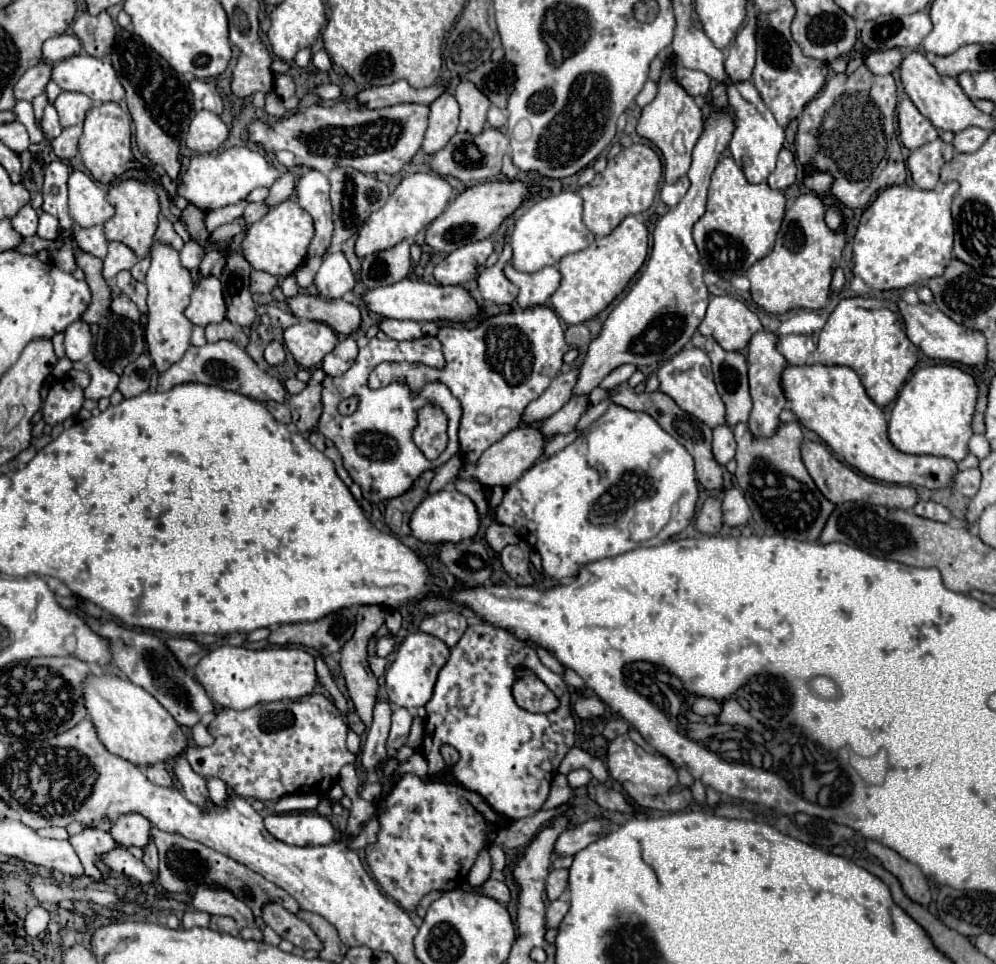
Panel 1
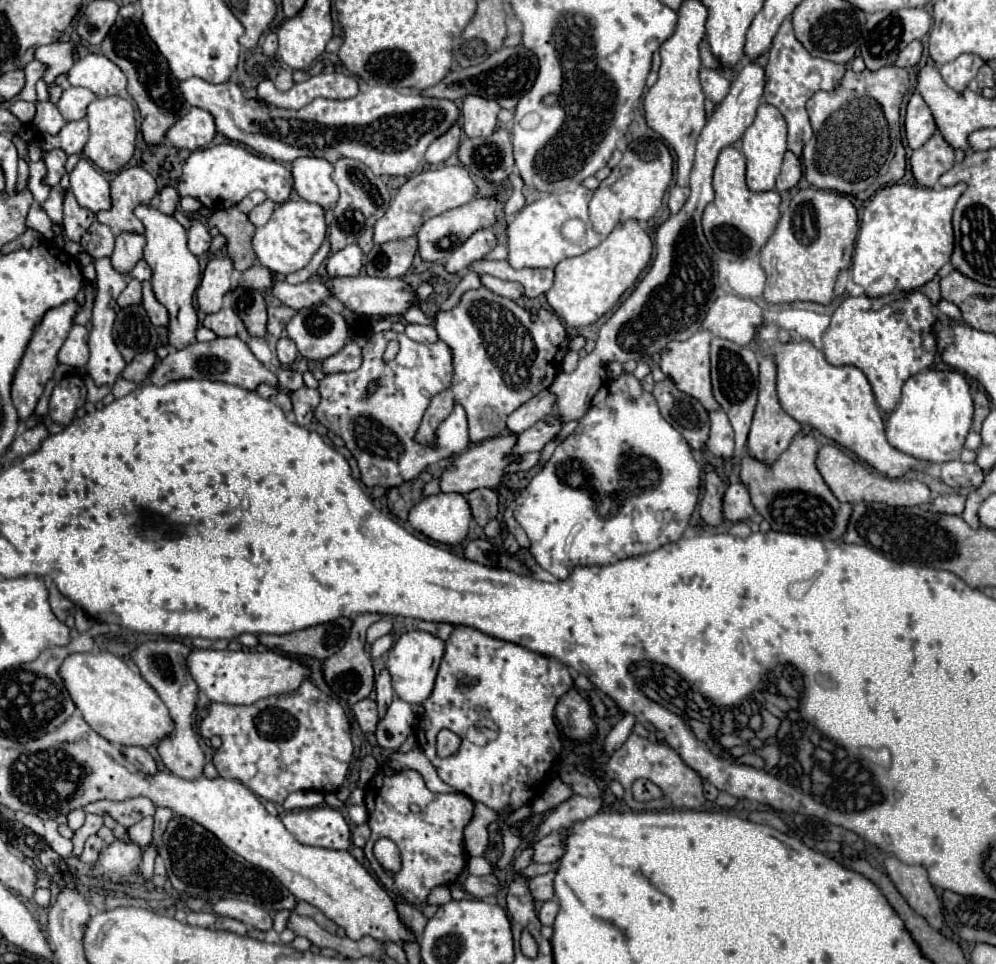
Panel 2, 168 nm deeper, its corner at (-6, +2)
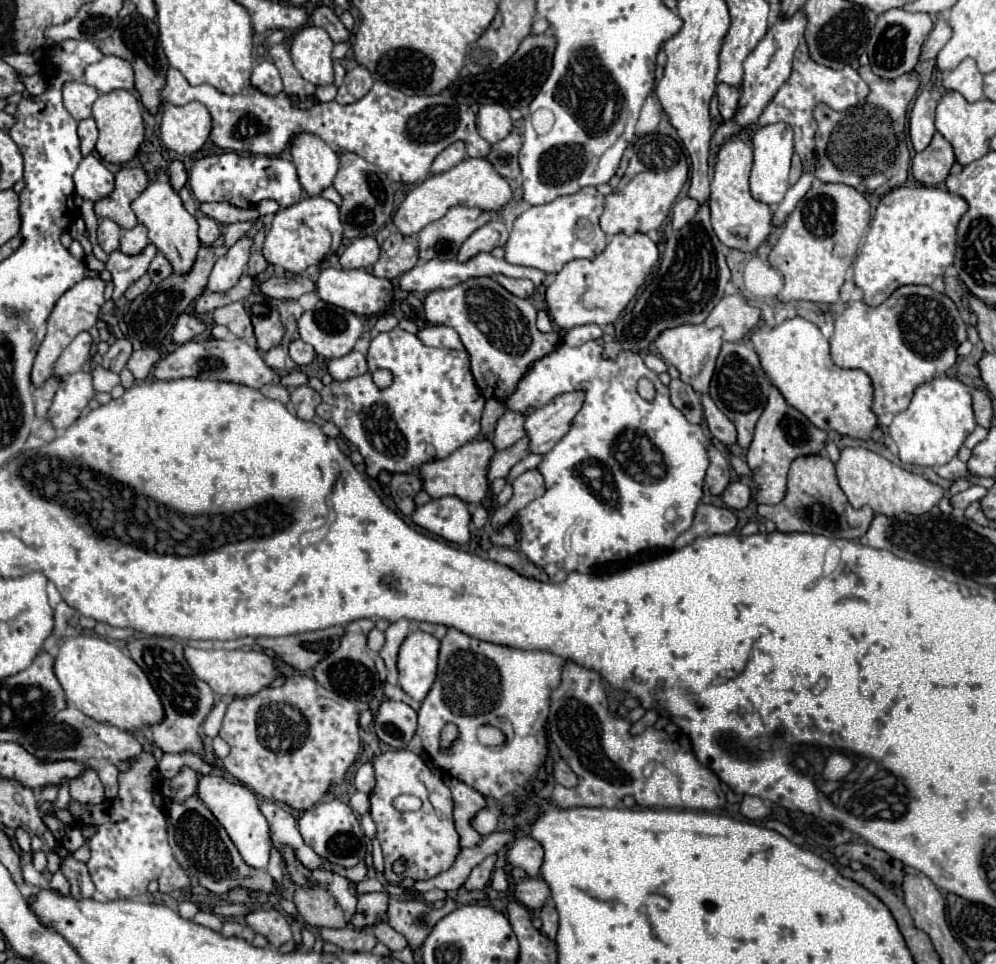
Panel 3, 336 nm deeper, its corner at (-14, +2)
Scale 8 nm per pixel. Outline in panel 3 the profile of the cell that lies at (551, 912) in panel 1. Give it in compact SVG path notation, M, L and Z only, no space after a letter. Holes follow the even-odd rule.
M548 902L548 904L542 906L540 918L542 918L542 923L539 918L535 918L533 920L533 926L536 929L540 929L542 926L542 932L544 932L550 940L554 940L554 938L556 938L556 930L558 930L558 912L556 912L554 902Z

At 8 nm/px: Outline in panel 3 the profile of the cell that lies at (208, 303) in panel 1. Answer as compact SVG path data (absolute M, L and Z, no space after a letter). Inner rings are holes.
M240 238L234 246L230 246L230 250L214 264L210 272L206 284L208 292L228 292L234 284L238 284L248 264L250 246L252 246L250 238Z

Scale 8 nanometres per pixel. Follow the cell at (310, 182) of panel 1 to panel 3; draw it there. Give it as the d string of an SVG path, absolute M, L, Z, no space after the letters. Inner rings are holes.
M298 134L290 144L292 162L298 168L298 178L308 196L320 196L322 190L334 184L338 172L338 154L314 134Z

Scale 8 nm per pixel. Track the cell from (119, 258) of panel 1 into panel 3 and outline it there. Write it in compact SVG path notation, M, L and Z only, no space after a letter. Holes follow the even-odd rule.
M138 224L132 230L126 230L120 238L120 252L128 254L128 256L136 256L146 246L148 246L148 236L146 236L146 226L144 224Z

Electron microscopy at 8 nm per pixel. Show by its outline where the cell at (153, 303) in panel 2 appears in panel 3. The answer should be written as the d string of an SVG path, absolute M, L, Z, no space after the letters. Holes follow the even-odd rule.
M182 312L182 316L178 316L178 320L174 324L174 334L172 336L174 336L174 342L184 344L184 342L192 340L194 336L198 336L202 330L204 330L204 324L202 322L198 322L190 314Z

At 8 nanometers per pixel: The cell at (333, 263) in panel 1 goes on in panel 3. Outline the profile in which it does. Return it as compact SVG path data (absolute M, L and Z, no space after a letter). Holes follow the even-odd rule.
M364 236L358 240L352 240L352 244L342 252L340 264L342 268L366 268L372 266L378 260L380 246L372 236Z

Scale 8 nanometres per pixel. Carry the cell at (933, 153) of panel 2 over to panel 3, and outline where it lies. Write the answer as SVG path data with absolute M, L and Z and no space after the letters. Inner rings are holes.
M936 132L932 142L912 158L912 174L924 186L938 186L950 174L954 162L956 158L950 142Z

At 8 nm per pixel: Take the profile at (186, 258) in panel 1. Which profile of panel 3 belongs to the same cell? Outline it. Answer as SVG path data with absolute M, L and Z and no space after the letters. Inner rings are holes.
M200 216L198 218L198 238L202 244L214 244L214 240L220 236L220 226L216 220L208 218L208 216Z

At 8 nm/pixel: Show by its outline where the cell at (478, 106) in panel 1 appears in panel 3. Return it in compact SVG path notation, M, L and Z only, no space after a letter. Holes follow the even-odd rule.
M484 104L478 110L478 122L476 122L478 134L488 140L490 144L506 138L512 130L512 120L506 108L500 104Z

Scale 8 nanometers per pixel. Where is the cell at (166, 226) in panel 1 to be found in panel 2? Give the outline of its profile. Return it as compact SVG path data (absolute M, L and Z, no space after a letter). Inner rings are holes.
M164 186L158 196L156 196L156 204L158 204L158 210L160 212L166 212L166 214L174 214L174 208L178 204L180 196L176 192L174 186Z

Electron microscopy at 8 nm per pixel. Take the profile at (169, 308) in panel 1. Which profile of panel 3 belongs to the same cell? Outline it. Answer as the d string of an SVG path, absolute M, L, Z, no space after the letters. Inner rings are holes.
M158 172L152 178L148 188L132 202L132 210L134 210L136 218L140 220L140 224L144 224L148 228L150 242L172 264L172 274L182 276L182 272L190 272L190 268L194 266L198 248L200 248L200 240L198 240L198 234L196 234L198 224L196 224L196 218L186 212L180 196L168 184L166 172Z

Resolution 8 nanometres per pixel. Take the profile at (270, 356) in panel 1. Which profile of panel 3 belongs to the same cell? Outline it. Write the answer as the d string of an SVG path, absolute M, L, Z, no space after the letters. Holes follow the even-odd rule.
M298 338L298 340L294 340L294 342L290 342L290 358L292 358L292 360L298 364L298 366L310 364L314 356L316 356L314 348L312 348L310 344L302 342L300 338Z

